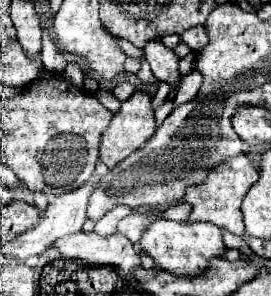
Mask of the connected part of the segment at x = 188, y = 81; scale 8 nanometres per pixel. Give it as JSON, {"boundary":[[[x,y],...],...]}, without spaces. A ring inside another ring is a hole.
{"boundary":[[[195,69],[186,76],[183,76],[181,80],[181,88],[179,88],[179,92],[177,92],[175,99],[173,100],[175,106],[193,100],[199,93],[202,82],[203,76],[201,76],[201,73],[197,72]]]}

